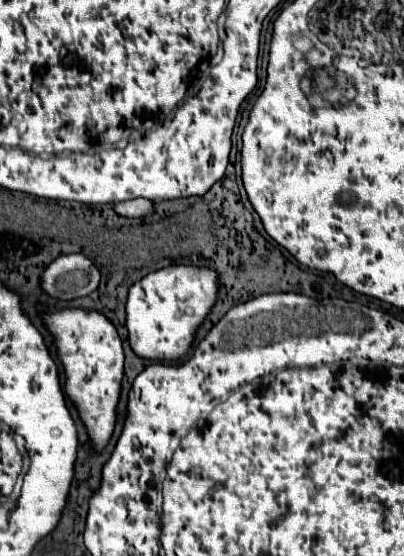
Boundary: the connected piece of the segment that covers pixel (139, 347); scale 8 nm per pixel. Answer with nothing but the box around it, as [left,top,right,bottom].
[126,265,218,359]

